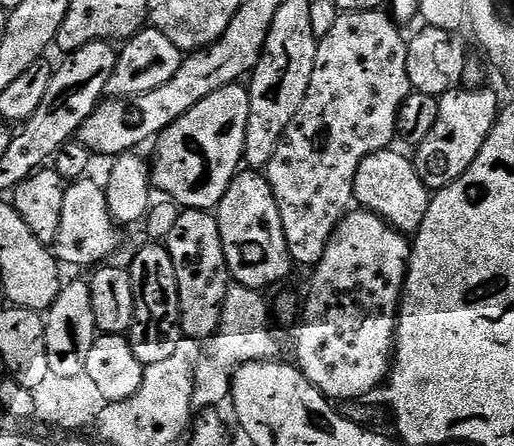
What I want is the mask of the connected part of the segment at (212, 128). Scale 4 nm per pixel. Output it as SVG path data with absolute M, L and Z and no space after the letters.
M242 82L209 93L189 113L173 121L157 137L155 160L149 163L156 192L164 191L170 202L192 211L218 208L244 162L245 129L249 129L250 90Z

